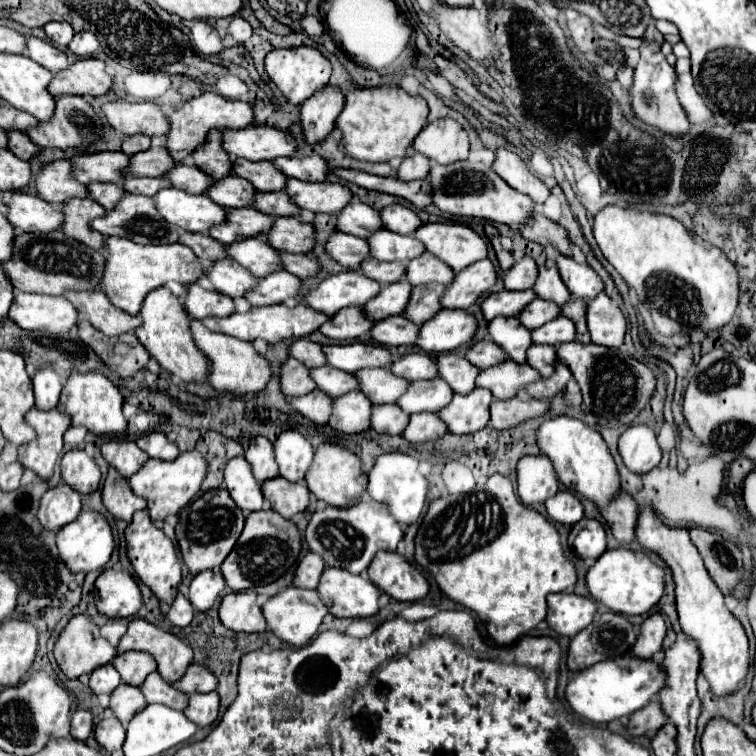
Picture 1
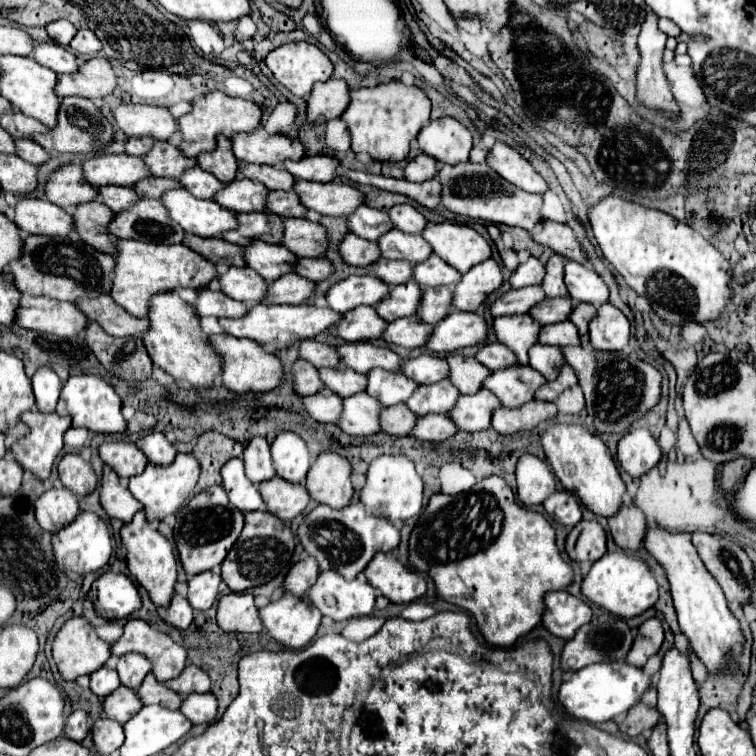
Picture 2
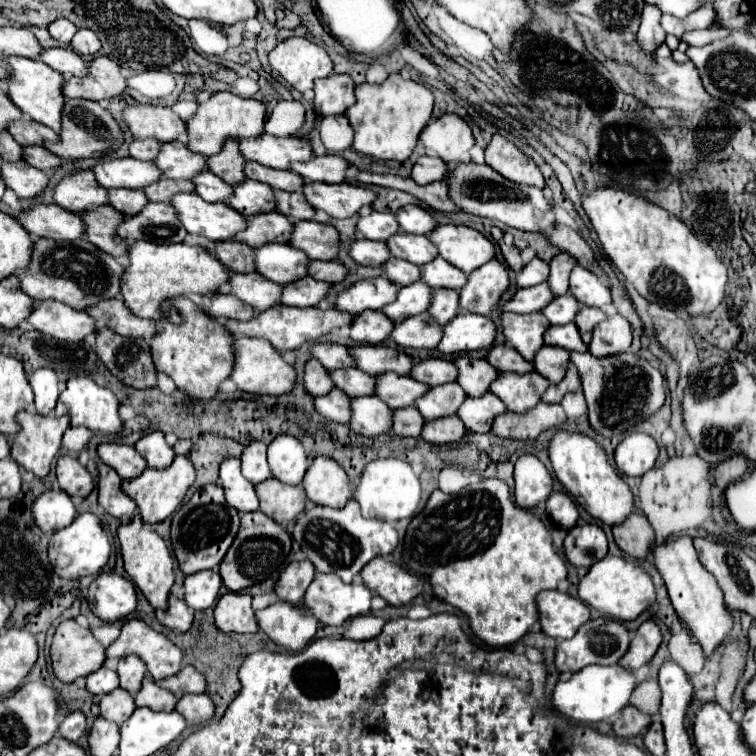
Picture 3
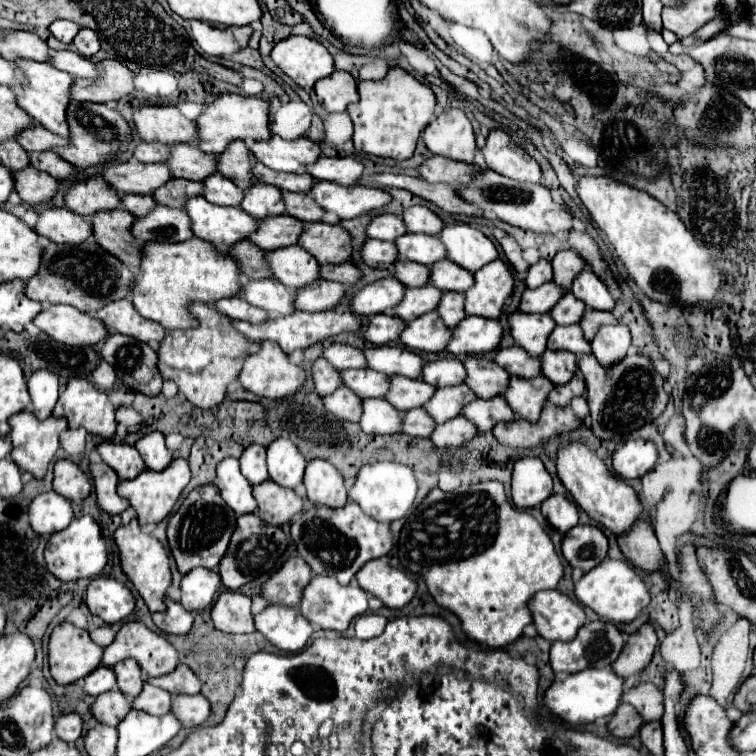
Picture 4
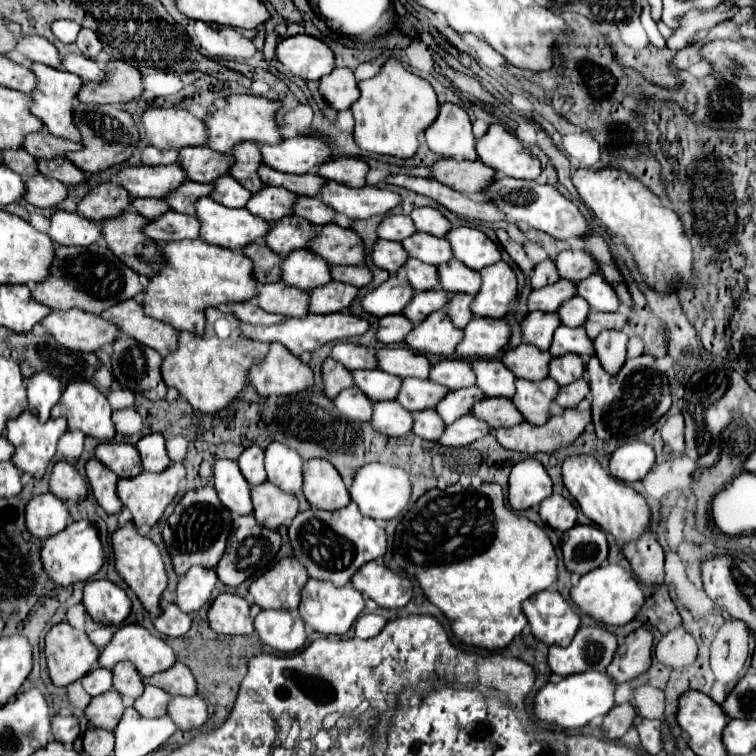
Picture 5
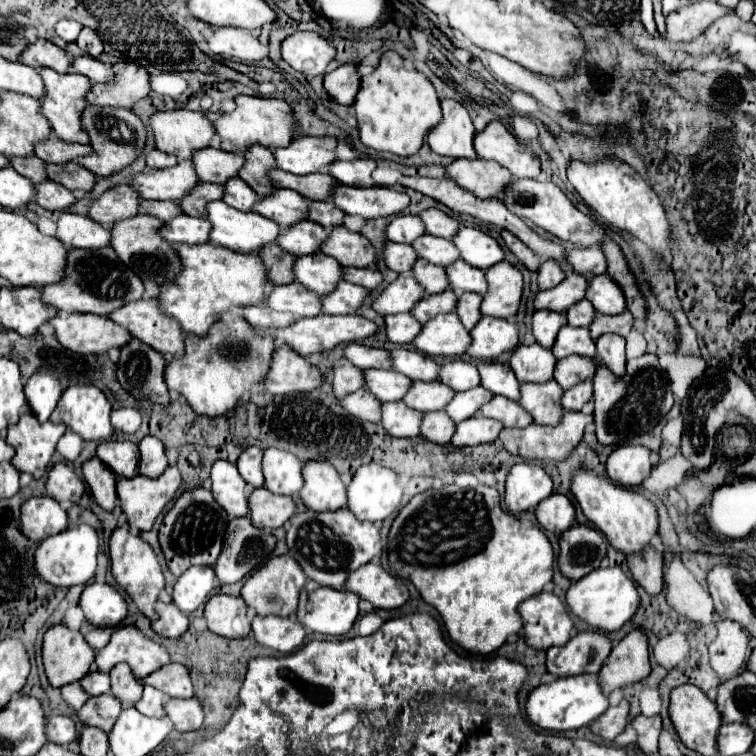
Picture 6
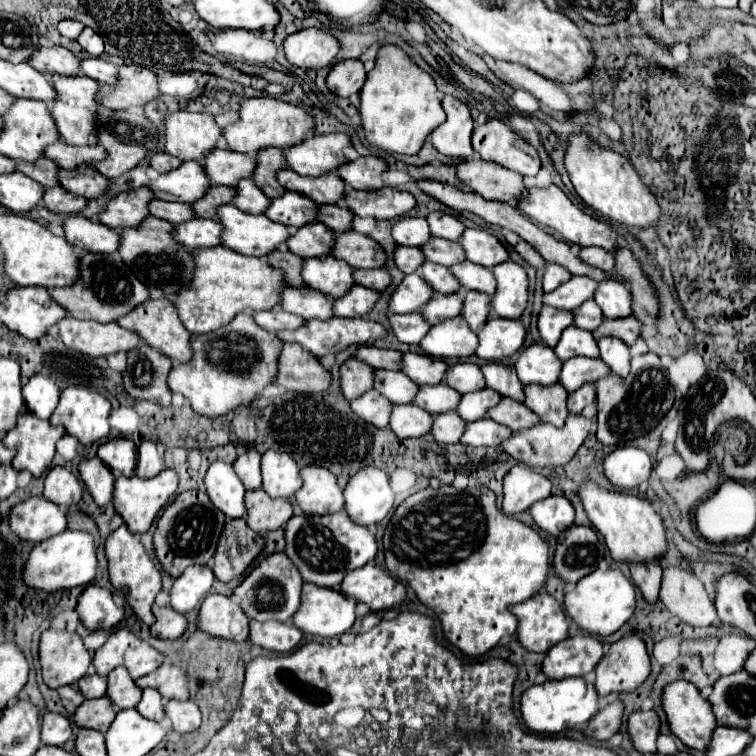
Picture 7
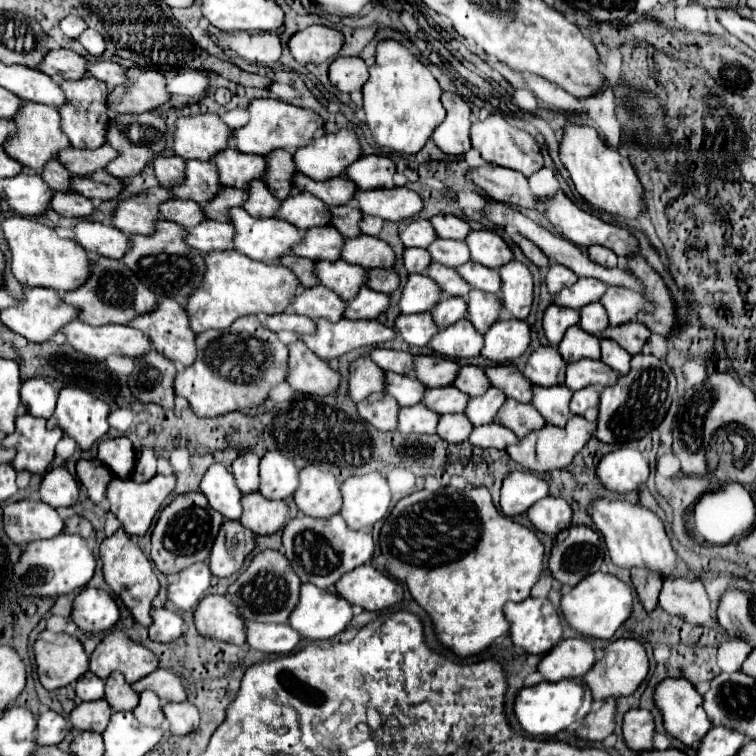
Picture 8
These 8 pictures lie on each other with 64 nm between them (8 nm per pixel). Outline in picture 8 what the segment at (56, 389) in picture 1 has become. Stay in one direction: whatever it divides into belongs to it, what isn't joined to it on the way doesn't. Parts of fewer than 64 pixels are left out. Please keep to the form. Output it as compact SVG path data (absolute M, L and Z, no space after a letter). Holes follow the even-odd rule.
M28 378L20 390L22 404L26 406L28 414L38 418L50 418L54 414L58 390L52 388L44 378Z

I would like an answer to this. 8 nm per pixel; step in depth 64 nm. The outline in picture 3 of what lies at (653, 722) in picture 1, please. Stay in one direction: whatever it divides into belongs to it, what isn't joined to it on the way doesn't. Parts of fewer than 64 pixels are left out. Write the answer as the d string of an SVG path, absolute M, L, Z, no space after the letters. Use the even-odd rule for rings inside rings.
M626 706L622 708L622 720L620 716L612 722L612 730L616 736L622 736L622 738L632 738L636 734L642 734L648 726L650 726L650 716L642 714L638 708L634 706Z

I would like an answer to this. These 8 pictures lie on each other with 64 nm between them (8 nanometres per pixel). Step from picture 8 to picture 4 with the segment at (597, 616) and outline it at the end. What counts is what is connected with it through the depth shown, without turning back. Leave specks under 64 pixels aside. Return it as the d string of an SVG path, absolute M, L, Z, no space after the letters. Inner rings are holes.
M606 558L596 568L586 572L580 578L580 582L576 584L574 596L582 606L588 606L600 618L604 618L604 620L608 620L612 624L632 622L640 614L640 610L646 608L648 602L650 602L650 594L648 594L648 590L644 586L642 578L638 576L638 570L628 562L612 560L612 558Z

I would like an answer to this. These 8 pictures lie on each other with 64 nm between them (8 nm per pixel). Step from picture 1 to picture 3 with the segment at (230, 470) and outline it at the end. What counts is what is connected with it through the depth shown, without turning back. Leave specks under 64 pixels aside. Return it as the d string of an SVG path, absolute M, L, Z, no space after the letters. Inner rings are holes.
M238 458L224 460L224 464L220 464L218 480L224 488L224 498L232 508L236 508L238 512L256 512L258 510L258 496L254 492L254 486L242 476Z

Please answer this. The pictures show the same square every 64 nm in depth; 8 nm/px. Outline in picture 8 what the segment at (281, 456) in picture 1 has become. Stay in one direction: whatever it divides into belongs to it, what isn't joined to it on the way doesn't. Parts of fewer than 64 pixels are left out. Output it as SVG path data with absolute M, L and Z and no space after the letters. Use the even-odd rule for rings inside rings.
M266 452L260 460L260 494L270 500L284 500L298 486L298 470L280 452Z

